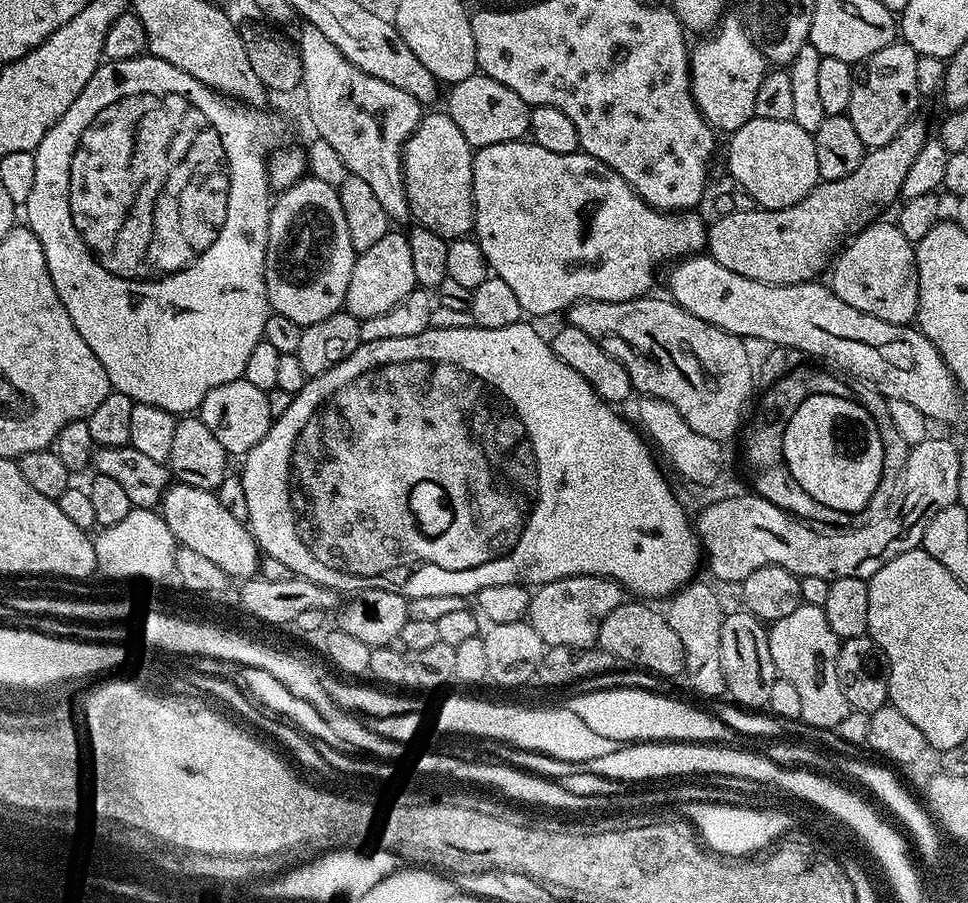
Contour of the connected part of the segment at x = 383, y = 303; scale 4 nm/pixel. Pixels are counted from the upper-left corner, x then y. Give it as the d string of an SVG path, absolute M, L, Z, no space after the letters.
M389 230L380 241L370 246L370 250L357 255L350 274L350 286L346 286L343 311L359 321L386 314L386 310L398 306L398 302L402 302L402 298L406 298L406 294L413 292L417 286L407 235L400 230Z

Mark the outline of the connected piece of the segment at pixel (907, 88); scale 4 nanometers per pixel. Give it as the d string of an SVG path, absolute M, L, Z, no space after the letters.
M897 42L878 50L878 54L870 54L855 69L850 90L850 106L847 115L854 122L854 130L858 130L858 138L862 138L865 149L886 146L908 120L917 115L916 107L922 103L918 90L917 54L908 44Z

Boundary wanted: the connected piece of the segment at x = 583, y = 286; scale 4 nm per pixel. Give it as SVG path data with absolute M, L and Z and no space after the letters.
M531 139L515 140L514 142L498 142L494 146L477 148L472 153L472 201L474 202L474 239L482 254L486 254L489 269L514 290L518 297L521 313L532 316L552 316L555 312L563 313L577 304L579 300L601 300L602 302L626 302L647 296L653 291L652 283L656 280L656 267L667 265L685 256L697 255L708 243L708 224L699 216L699 211L661 210L652 208L640 197L633 188L606 162L594 158L584 151L570 154L554 154L543 146L533 144Z

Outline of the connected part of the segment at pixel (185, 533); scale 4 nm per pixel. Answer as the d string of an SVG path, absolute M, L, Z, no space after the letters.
M176 482L165 488L164 499L158 505L166 526L170 526L170 534L177 545L203 554L210 558L214 566L218 566L229 578L252 578L257 575L262 555L256 539L245 521L234 518L222 502L218 502L215 492L198 490L194 486Z

